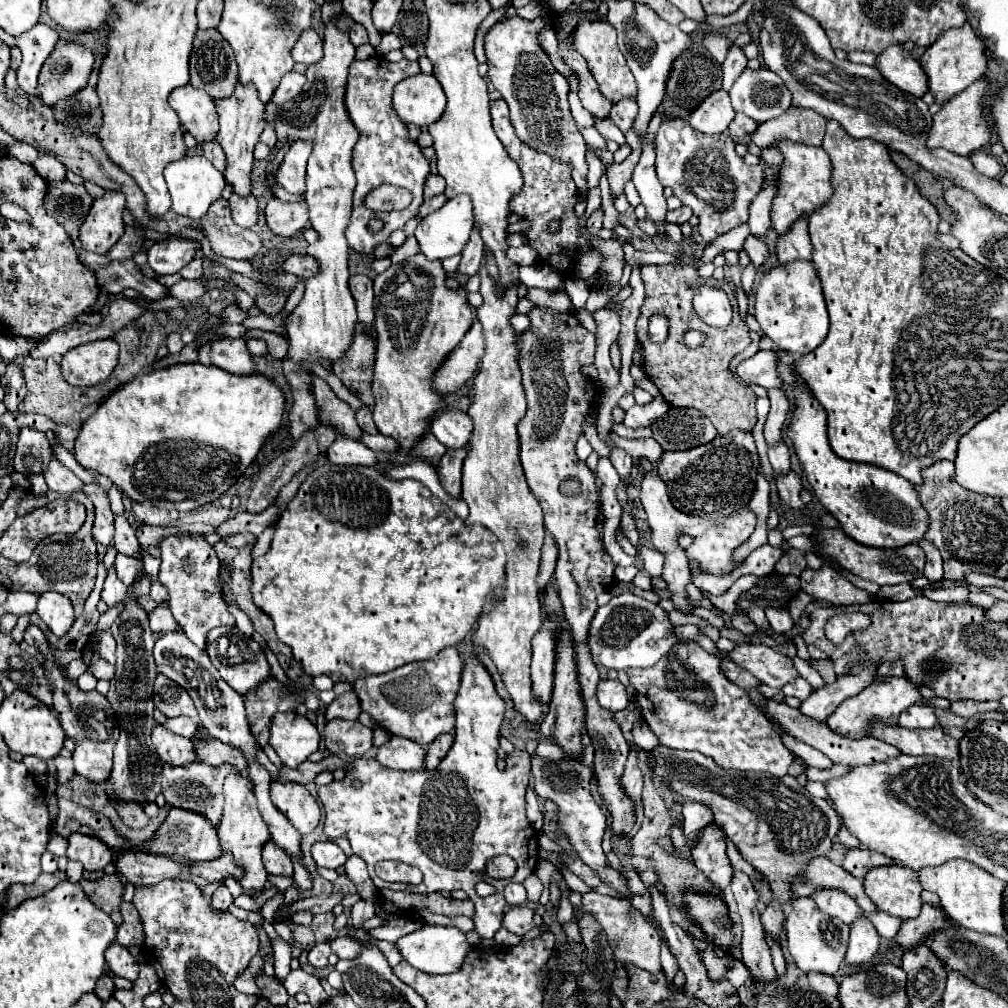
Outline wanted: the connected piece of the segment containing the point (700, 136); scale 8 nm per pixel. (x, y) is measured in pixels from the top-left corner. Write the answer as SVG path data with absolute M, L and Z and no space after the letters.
M665 120L655 134L655 150L657 150L657 162L655 162L657 178L661 180L663 186L673 188L673 194L685 206L693 208L693 212L701 218L697 228L699 228L699 234L705 242L713 242L717 236L747 222L749 204L761 188L763 166L761 168L747 166L743 162L743 158L735 152L733 138L727 132L717 134L717 136L709 136L709 134L703 134L703 132L697 132L695 128L691 128L691 124L687 120Z

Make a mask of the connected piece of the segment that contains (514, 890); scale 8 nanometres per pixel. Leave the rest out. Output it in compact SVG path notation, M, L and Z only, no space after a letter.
M509 882L509 884L505 886L503 894L505 894L505 900L507 900L509 906L519 906L519 904L523 904L523 902L527 900L527 892L525 892L523 884L513 884L513 882Z

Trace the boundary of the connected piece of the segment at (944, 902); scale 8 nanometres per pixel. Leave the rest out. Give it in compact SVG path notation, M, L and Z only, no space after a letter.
M949 860L943 866L929 866L919 872L919 882L925 890L935 892L941 898L941 906L949 918L953 918L959 926L971 928L975 932L1003 936L1007 940L1005 924L1003 924L1003 890L1005 882L983 872L975 864L967 860Z

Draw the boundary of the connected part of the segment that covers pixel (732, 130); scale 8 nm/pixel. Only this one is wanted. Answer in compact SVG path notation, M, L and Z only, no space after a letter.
M737 114L733 118L733 122L729 124L729 134L735 138L735 140L741 140L749 134L753 134L757 130L757 122L753 122L749 116L745 114Z

